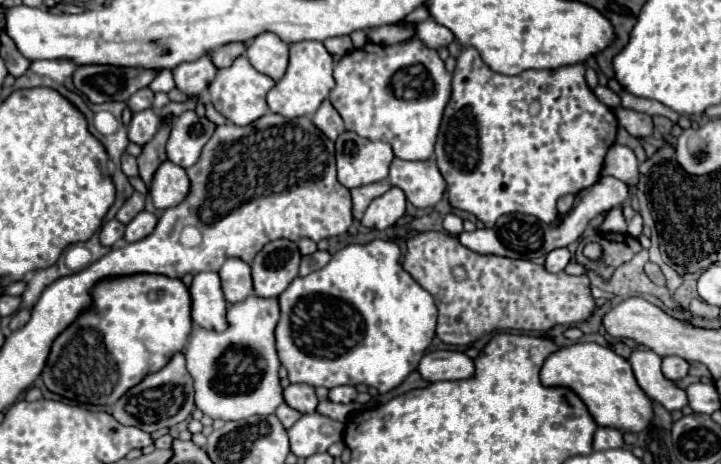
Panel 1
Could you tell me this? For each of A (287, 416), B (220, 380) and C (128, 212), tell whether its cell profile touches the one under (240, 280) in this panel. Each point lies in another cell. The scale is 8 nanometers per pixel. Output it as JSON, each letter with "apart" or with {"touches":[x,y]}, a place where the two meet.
{"A":"apart","B":{"touches":[241,301]},"C":"apart"}

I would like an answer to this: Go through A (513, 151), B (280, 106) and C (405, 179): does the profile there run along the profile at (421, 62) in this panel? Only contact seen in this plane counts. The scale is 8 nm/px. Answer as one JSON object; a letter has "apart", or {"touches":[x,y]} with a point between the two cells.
{"A":{"touches":[443,114]},"B":{"touches":[334,80]},"C":{"touches":[412,160]}}

